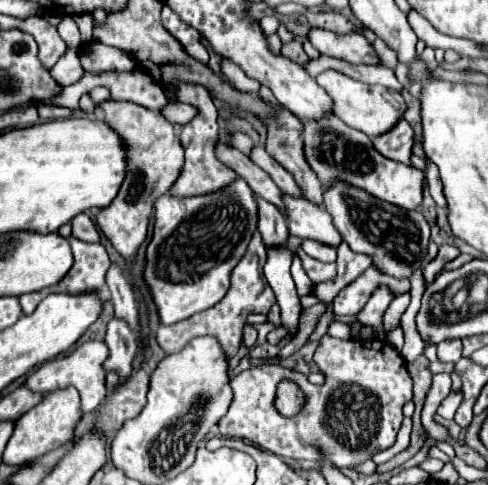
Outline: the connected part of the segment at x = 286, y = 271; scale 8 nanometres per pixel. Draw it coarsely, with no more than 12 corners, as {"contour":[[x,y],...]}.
{"contour":[[268,246],[264,276],[280,306],[282,328],[298,332],[302,310],[290,276],[294,252]]}

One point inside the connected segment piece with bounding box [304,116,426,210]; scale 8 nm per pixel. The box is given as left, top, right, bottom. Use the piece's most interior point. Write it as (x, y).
(336, 152)

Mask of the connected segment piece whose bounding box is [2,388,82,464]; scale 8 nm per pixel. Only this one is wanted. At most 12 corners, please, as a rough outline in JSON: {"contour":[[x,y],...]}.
{"contour":[[74,388],[56,390],[16,420],[4,464],[64,446],[82,418]]}

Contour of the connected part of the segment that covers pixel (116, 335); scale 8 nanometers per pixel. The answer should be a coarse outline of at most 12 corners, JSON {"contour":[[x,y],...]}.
{"contour":[[110,320],[106,332],[106,372],[128,378],[138,350],[132,330]]}

